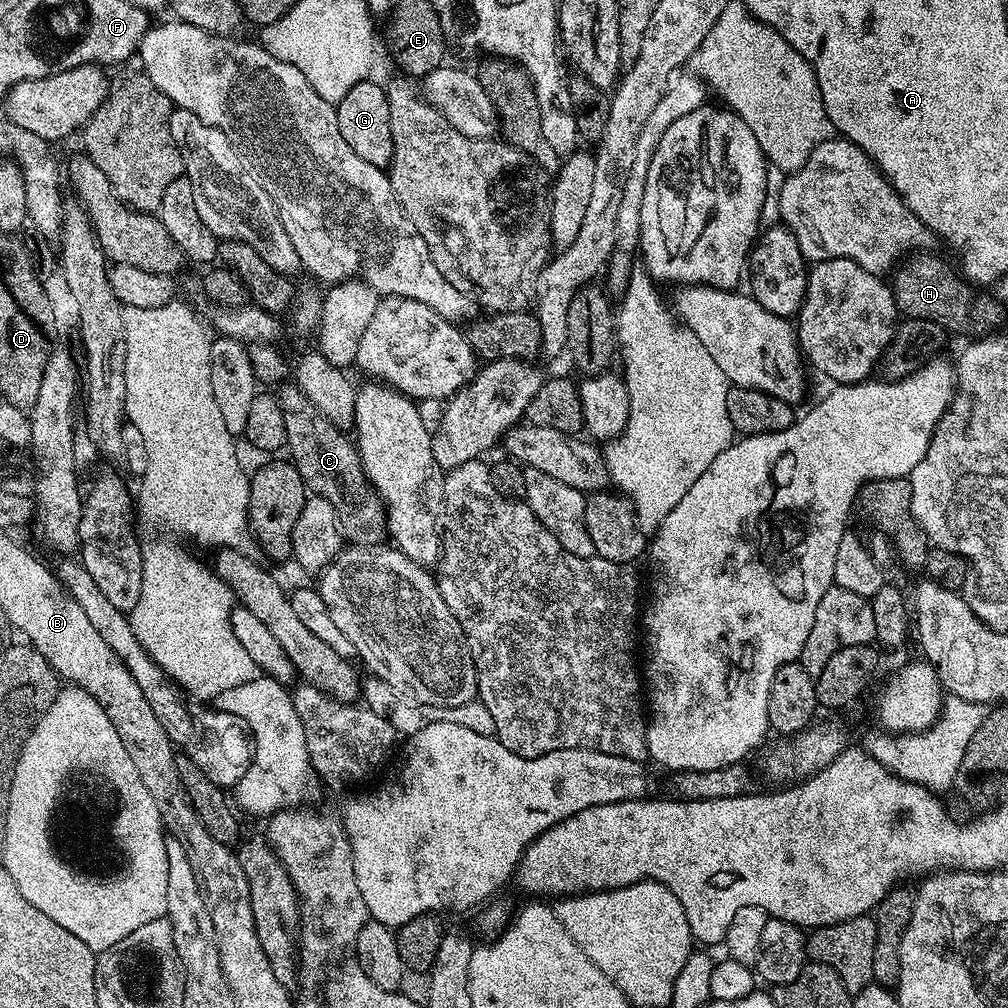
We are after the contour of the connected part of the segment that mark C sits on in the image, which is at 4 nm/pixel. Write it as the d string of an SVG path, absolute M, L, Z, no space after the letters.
M284 382L275 389L274 397L280 404L285 422L285 445L290 463L304 480L304 487L311 495L326 498L340 519L340 531L345 541L360 546L372 546L389 535L388 509L368 481L356 445L343 431L323 416L310 402L310 398L295 382Z

